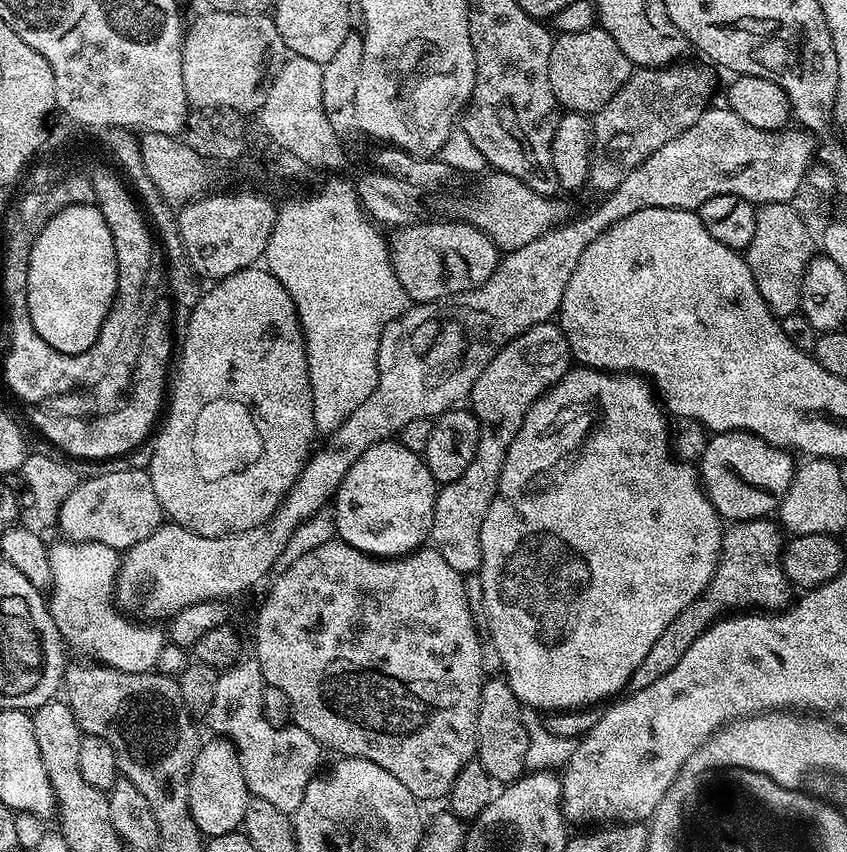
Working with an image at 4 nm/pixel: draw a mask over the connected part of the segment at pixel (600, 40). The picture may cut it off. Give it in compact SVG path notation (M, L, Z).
M599 26L582 30L578 34L559 33L550 50L550 90L557 105L569 112L595 114L618 94L618 90L631 78L634 65L622 54L618 42Z

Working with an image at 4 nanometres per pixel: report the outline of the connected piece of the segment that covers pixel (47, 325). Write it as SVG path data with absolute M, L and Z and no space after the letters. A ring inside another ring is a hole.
M69 202L53 212L41 232L35 233L32 249L26 252L28 259L28 313L34 330L42 334L54 350L62 354L82 354L94 346L102 330L102 322L112 309L116 298L116 264L114 241L106 218L95 204Z

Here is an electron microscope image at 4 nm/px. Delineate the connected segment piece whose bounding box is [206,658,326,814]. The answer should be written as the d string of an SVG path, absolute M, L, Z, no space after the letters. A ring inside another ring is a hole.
M241 658L220 672L214 702L208 707L206 719L217 737L236 747L236 753L252 796L270 802L274 810L294 814L302 806L306 786L321 771L326 750L306 730L289 726L279 728L266 718L262 710L262 694L266 685L260 664L255 658Z

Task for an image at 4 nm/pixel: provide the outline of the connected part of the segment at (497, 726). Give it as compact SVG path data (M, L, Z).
M485 679L478 706L478 730L476 731L476 756L486 766L486 774L497 785L513 784L526 772L526 746L528 727L524 724L525 713L507 679Z

